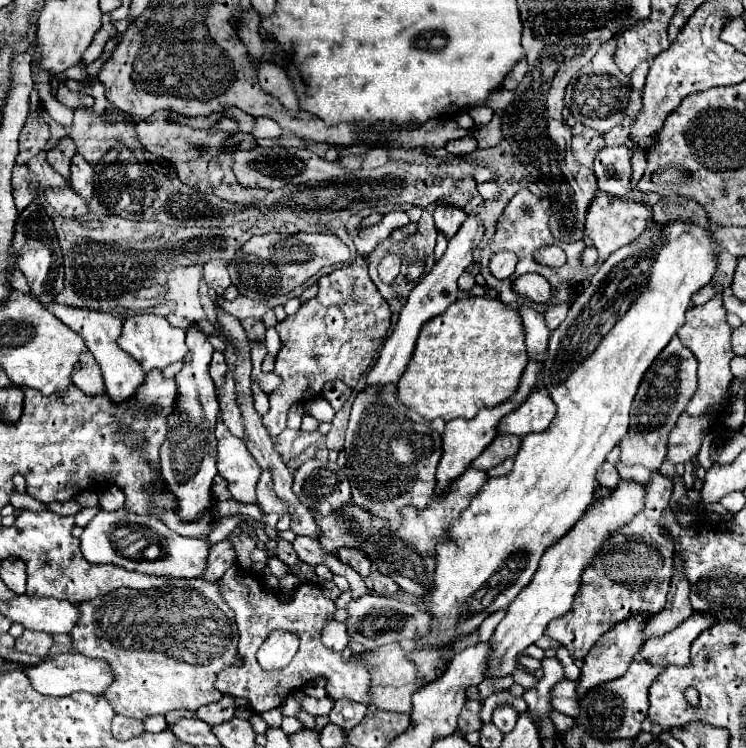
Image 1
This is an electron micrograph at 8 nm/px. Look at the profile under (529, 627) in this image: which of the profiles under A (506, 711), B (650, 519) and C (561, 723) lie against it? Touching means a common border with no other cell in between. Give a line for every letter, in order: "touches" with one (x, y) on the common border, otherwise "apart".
A: apart
B: touches (594, 558)
C: apart

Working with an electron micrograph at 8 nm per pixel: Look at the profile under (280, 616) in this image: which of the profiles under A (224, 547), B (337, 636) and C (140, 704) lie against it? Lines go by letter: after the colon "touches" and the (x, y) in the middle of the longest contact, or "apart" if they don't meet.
A: touches (226, 570)
B: touches (322, 641)
C: touches (238, 641)

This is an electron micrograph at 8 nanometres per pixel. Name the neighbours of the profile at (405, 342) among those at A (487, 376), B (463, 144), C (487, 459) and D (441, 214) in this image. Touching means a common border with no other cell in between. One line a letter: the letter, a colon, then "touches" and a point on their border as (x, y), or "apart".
A: touches (418, 335)
B: apart
C: apart
D: touches (458, 227)

